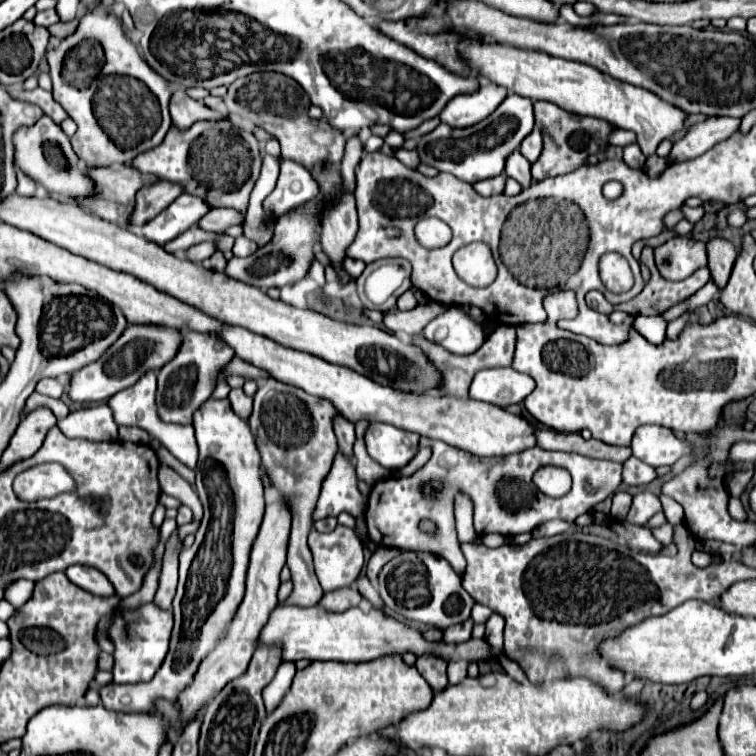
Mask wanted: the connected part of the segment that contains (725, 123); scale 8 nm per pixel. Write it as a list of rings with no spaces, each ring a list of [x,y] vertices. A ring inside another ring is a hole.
[[[709,118],[705,122],[695,124],[683,140],[675,142],[669,160],[671,162],[687,162],[709,150],[721,140],[727,140],[739,128],[737,118]]]

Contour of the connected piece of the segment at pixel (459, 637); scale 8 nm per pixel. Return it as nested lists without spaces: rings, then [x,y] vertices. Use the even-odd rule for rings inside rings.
[[[467,620],[463,624],[455,624],[451,628],[447,628],[443,632],[443,642],[445,644],[459,644],[459,642],[467,642],[471,638],[471,628],[473,628],[473,622]]]

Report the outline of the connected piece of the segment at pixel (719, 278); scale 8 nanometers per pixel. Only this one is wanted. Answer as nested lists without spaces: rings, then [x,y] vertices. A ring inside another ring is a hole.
[[[711,238],[707,242],[707,266],[711,270],[711,278],[719,288],[727,284],[729,272],[733,268],[733,262],[737,260],[735,246],[725,238]]]

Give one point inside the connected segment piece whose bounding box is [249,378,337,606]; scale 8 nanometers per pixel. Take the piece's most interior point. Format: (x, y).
(293, 430)

